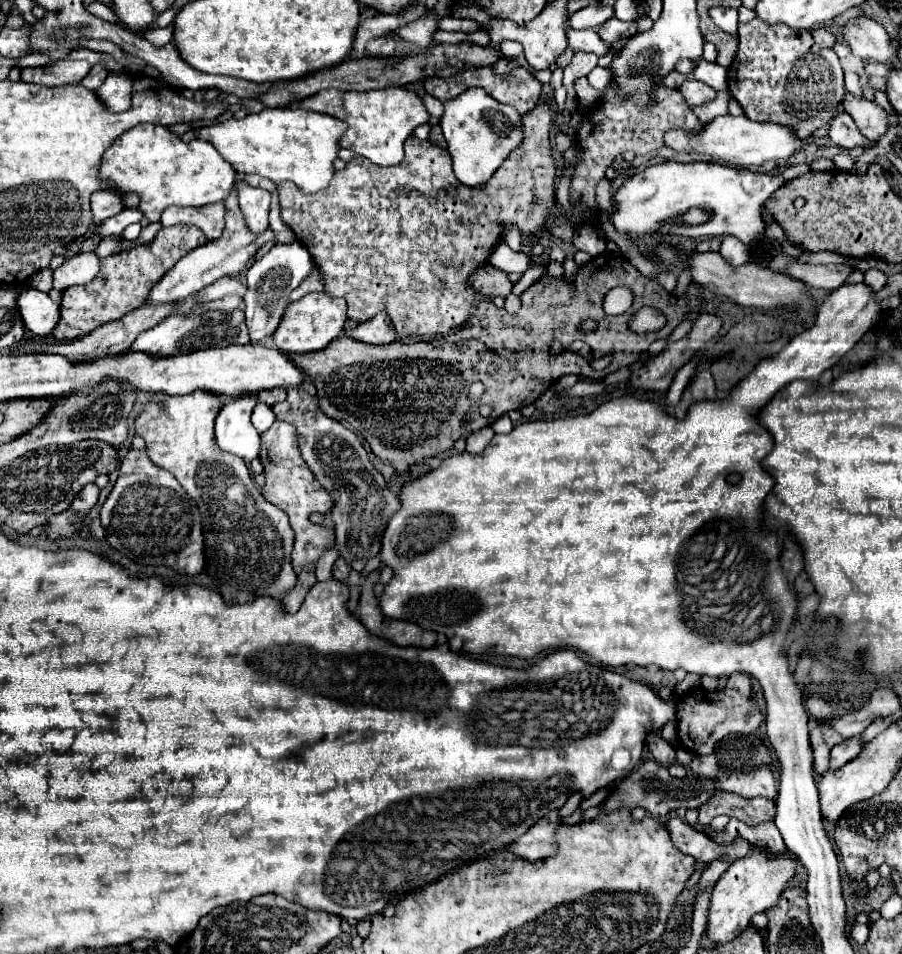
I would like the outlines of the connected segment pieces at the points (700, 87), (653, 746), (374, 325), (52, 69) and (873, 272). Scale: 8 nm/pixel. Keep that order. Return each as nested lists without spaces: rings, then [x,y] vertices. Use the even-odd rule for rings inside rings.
[[[686,79],[686,81],[678,87],[678,91],[682,93],[684,101],[686,101],[690,107],[698,107],[698,105],[710,103],[710,101],[714,101],[714,97],[716,97],[716,91],[714,91],[710,85],[702,83],[702,81],[696,81],[696,79]]]
[[[650,735],[646,737],[646,745],[654,757],[654,761],[658,763],[664,763],[664,765],[672,765],[676,761],[676,753],[674,753],[674,747],[664,741],[660,735]]]
[[[378,313],[376,317],[372,317],[366,323],[360,323],[354,331],[352,337],[368,343],[368,345],[386,345],[396,341],[396,331],[392,327],[392,321],[386,313]]]
[[[54,61],[48,67],[26,67],[20,71],[22,81],[38,85],[68,85],[80,83],[90,71],[90,61]]]
[[[868,269],[864,273],[864,285],[868,285],[872,291],[880,291],[886,285],[886,275],[878,269]]]

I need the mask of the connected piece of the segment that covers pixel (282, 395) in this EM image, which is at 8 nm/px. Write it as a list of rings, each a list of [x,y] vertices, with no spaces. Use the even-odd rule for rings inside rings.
[[[270,389],[270,391],[260,391],[258,393],[258,401],[266,403],[266,405],[274,405],[286,399],[286,391],[284,389]]]

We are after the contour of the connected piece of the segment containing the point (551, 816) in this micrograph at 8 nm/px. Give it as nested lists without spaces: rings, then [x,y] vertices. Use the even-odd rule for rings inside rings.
[[[550,811],[542,821],[532,825],[532,829],[528,829],[528,833],[524,833],[514,845],[510,845],[508,851],[528,861],[538,861],[554,855],[558,851],[558,843],[554,841],[554,831],[558,825],[562,825],[560,813]]]

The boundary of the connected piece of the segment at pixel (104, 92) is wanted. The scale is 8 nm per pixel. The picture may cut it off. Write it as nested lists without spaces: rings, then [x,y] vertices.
[[[108,73],[106,81],[102,83],[102,87],[96,93],[112,113],[126,111],[126,109],[130,109],[132,77],[128,73]]]

